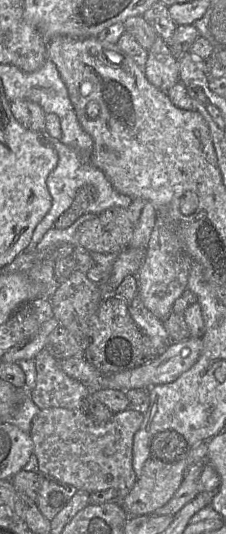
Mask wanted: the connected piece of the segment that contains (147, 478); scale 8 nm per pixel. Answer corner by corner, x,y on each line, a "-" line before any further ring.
204,441
191,447
186,457
178,462
166,463
157,458
150,458
146,462
142,474
137,478
131,492
117,501
129,516
153,514
172,499
184,479
185,469
196,462
207,462
207,454
207,441

